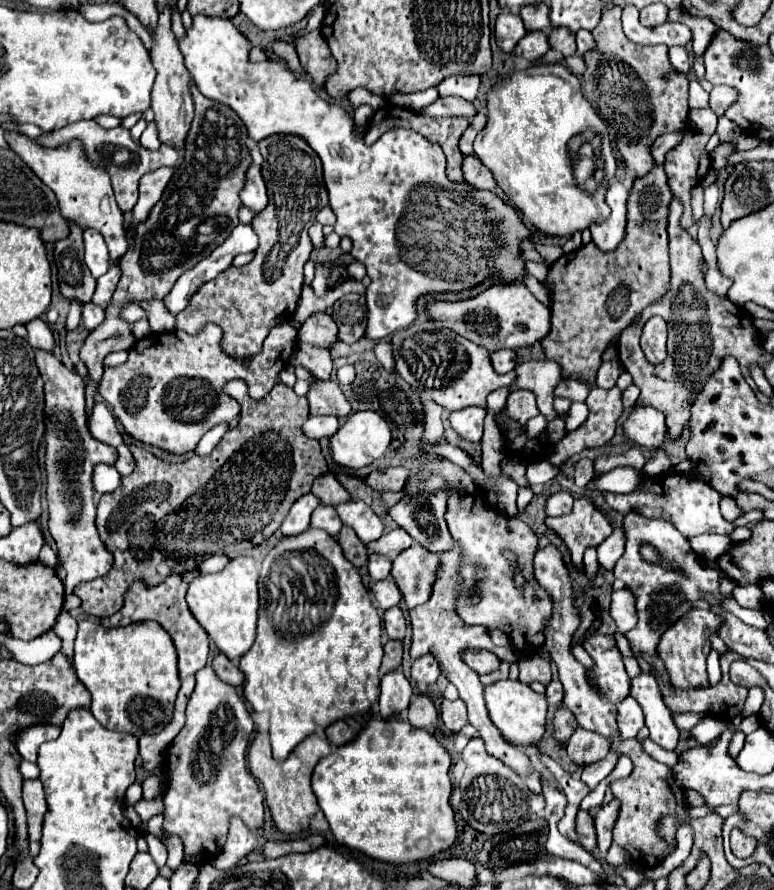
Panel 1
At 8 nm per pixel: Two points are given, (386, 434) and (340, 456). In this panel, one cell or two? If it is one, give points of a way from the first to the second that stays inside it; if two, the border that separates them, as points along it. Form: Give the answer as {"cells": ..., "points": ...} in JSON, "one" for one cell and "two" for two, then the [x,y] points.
{"cells":"one","points":[[362,439]]}

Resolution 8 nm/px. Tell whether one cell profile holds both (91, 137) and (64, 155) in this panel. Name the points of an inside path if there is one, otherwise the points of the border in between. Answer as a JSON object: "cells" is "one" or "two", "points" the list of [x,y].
{"cells":"two","points":[[35,140],[40,145],[46,147],[59,147],[68,141],[80,140],[91,162],[94,165],[105,167],[109,173],[117,204],[123,212]]}

